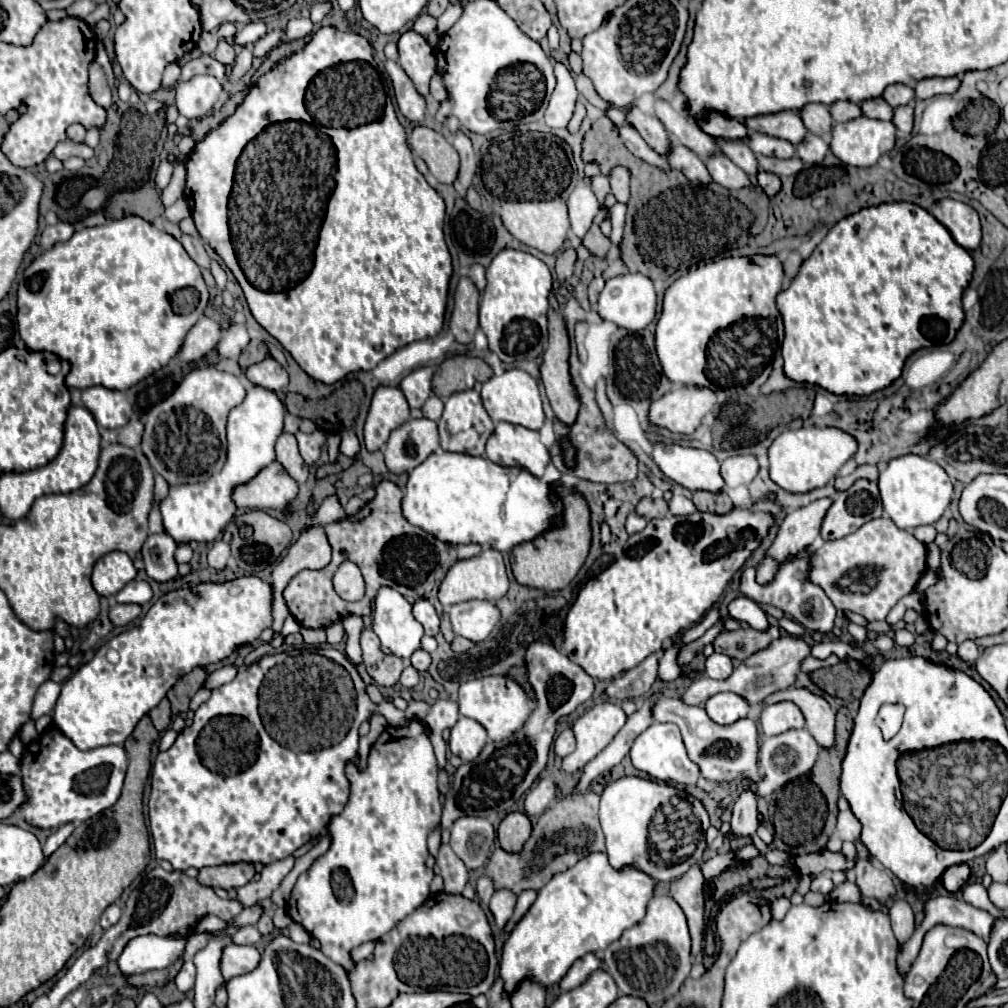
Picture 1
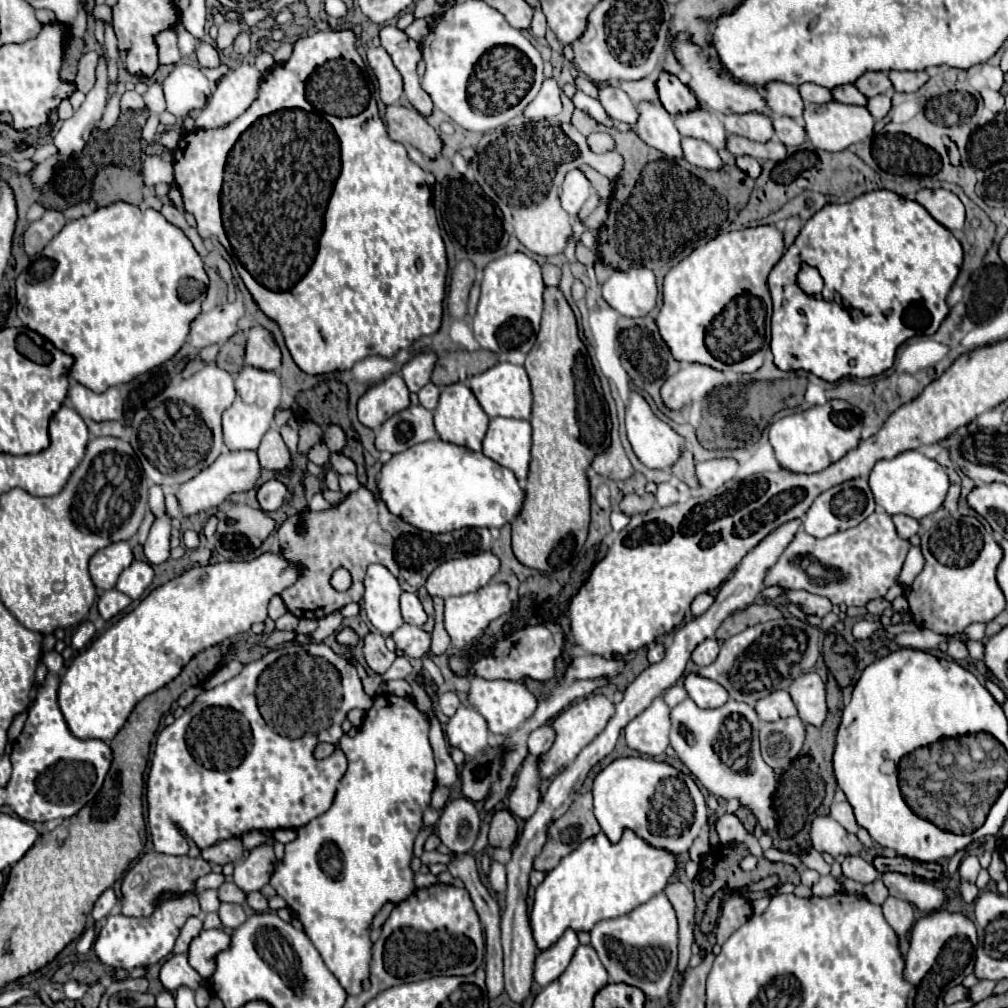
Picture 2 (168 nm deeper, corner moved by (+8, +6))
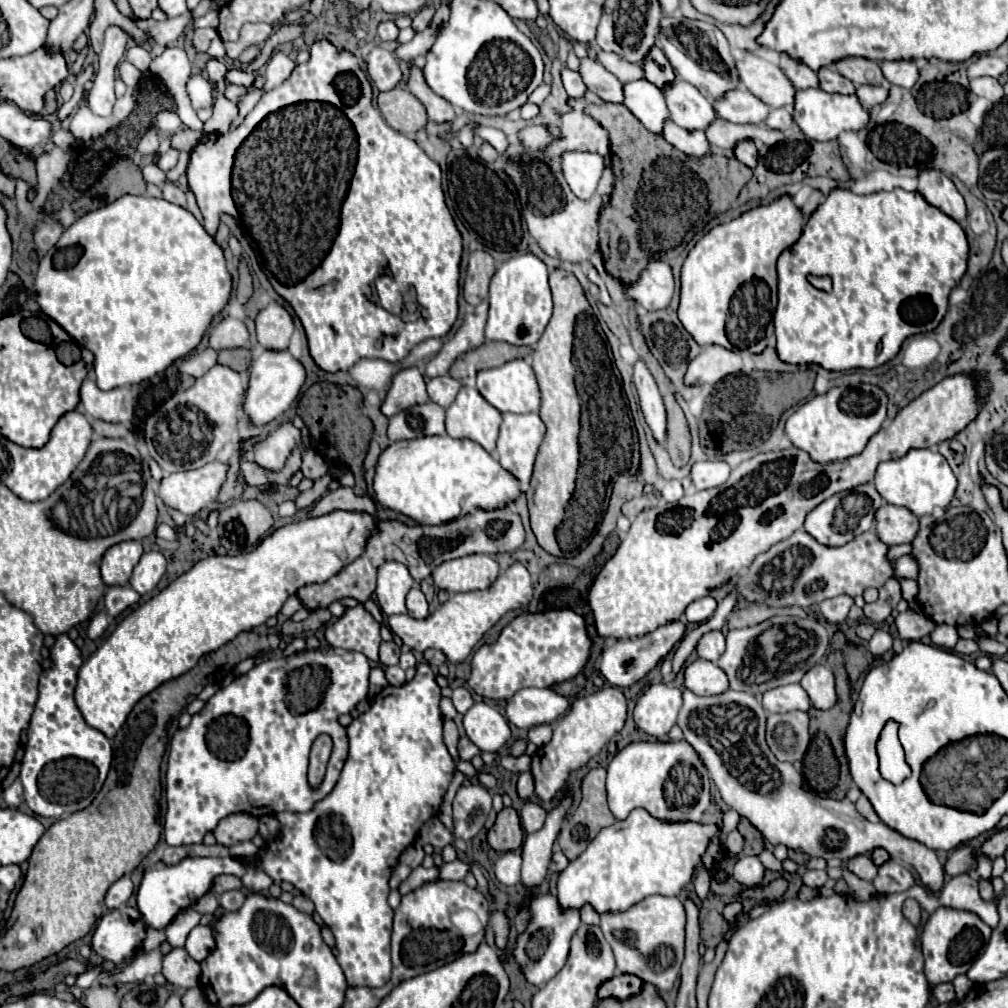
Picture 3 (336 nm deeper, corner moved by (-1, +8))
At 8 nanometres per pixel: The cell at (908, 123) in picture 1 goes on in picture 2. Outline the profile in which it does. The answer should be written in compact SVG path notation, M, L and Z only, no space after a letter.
M879 94L879 96L873 96L867 100L867 110L871 112L871 116L875 120L883 118L889 110L891 110L891 98L887 94Z

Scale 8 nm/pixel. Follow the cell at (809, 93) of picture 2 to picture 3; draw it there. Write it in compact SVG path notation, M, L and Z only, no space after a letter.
M786 54L780 56L780 68L786 72L786 76L790 78L790 82L794 84L796 90L806 90L806 88L818 88L820 80L818 74L812 72L808 66L804 66L802 62L796 62L792 58L788 58Z

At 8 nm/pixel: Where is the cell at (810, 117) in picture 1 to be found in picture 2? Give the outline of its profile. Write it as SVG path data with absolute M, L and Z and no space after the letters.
M779 80L767 82L763 88L763 98L767 102L767 108L773 114L783 114L795 120L805 132L805 122L803 120L803 100L799 96L799 90L793 84L785 84Z

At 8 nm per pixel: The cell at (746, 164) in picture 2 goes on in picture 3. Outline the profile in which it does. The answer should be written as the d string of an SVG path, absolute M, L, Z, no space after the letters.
M752 140L740 142L740 144L734 148L734 154L736 154L736 158L738 158L742 164L746 164L748 168L756 168L756 164L758 164L758 150L756 150L756 146L754 146Z

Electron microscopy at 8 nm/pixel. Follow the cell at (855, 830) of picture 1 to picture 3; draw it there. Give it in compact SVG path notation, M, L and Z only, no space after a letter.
M860 796L860 798L858 798L858 802L856 802L856 810L860 810L860 816L866 818L868 822L874 822L874 824L876 824L876 822L880 820L880 818L876 816L876 812L874 812L874 808L872 808L872 804L868 802L866 796Z

